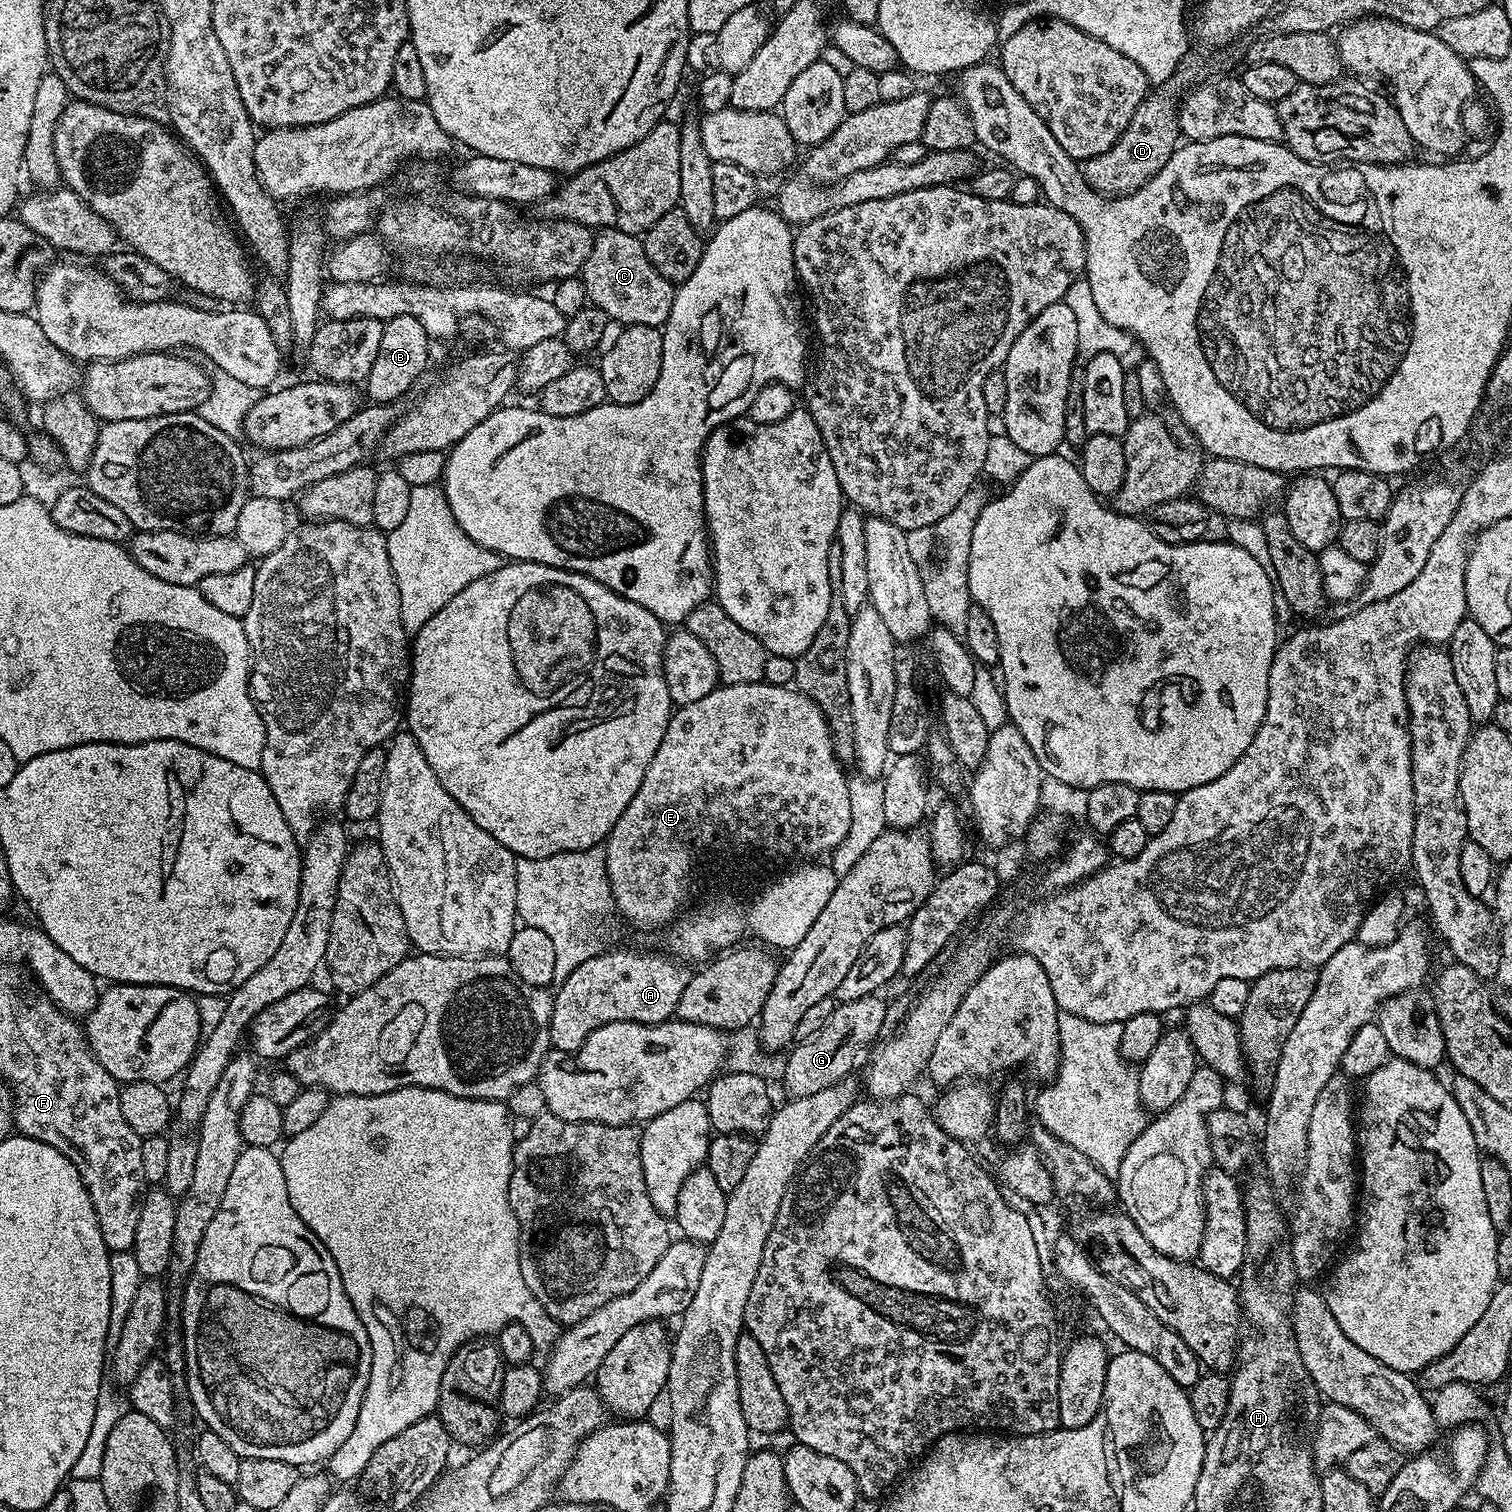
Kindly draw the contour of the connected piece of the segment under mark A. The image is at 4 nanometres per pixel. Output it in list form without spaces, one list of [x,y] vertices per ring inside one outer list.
[[[620,948],[617,952],[601,951],[600,955],[582,962],[566,982],[558,985],[552,997],[552,1048],[576,1052],[592,1031],[607,1023],[625,1020],[657,1025],[673,1019],[678,998],[682,998],[682,990],[686,990],[693,969],[668,956],[660,952],[631,952],[628,948]]]

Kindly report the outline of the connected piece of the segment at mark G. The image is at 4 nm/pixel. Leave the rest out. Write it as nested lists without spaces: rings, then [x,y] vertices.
[[[877,994],[854,998],[854,1002],[837,1003],[834,1014],[830,1014],[830,1022],[826,1022],[826,1026],[822,1026],[818,1034],[799,1041],[787,1053],[782,1085],[784,1084],[789,1097],[818,1094],[818,1090],[837,1087],[843,1081],[840,1080],[843,1076],[848,1076],[855,1070],[856,1063],[860,1059],[863,1061],[869,1049],[877,1043],[876,1035],[884,1032],[889,1001],[882,997],[883,995]]]

